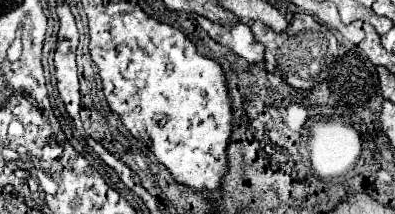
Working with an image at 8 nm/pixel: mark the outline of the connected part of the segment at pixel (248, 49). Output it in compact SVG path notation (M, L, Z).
M198 17L198 23L200 23L200 27L202 27L214 41L218 41L220 45L226 45L228 49L232 49L234 53L238 53L238 55L244 57L246 61L250 61L250 63L264 61L262 43L254 41L254 37L252 37L252 33L250 33L250 27L248 27L246 23L238 21L236 25L226 27L226 25L212 23L212 21L206 19L206 17Z

